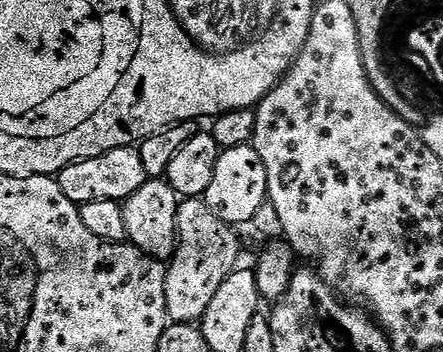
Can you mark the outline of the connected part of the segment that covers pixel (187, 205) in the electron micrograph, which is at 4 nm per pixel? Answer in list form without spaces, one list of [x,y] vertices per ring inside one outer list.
[[[202,198],[183,199],[179,204],[179,244],[175,247],[175,255],[167,267],[165,287],[165,305],[167,318],[171,323],[198,324],[202,320],[205,309],[209,309],[209,301],[213,301],[217,289],[221,289],[221,281],[229,277],[240,266],[239,239],[234,235],[232,224],[222,223],[209,209]]]

